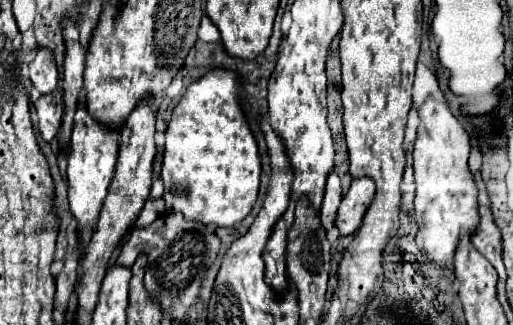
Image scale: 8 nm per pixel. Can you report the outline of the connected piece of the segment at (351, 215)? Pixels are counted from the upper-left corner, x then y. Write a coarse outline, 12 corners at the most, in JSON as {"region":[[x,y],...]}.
{"region":[[354,178],[338,208],[342,236],[360,228],[374,200],[372,178]]}

